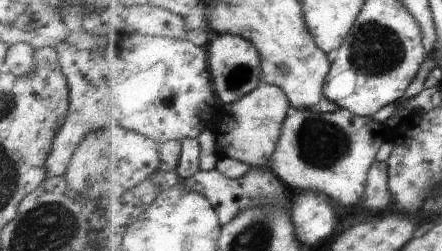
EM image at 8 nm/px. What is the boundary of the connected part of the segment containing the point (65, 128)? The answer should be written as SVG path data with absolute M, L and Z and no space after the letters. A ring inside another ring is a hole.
M78 25L71 26L67 38L54 47L61 72L65 76L69 104L64 124L57 132L46 159L47 177L63 177L79 143L89 132L105 127L125 127L137 131L162 144L171 140L196 139L205 130L217 131L218 119L225 112L225 102L214 88L210 71L207 46L193 44L189 40L158 37L141 33L110 33L96 36L85 32Z

